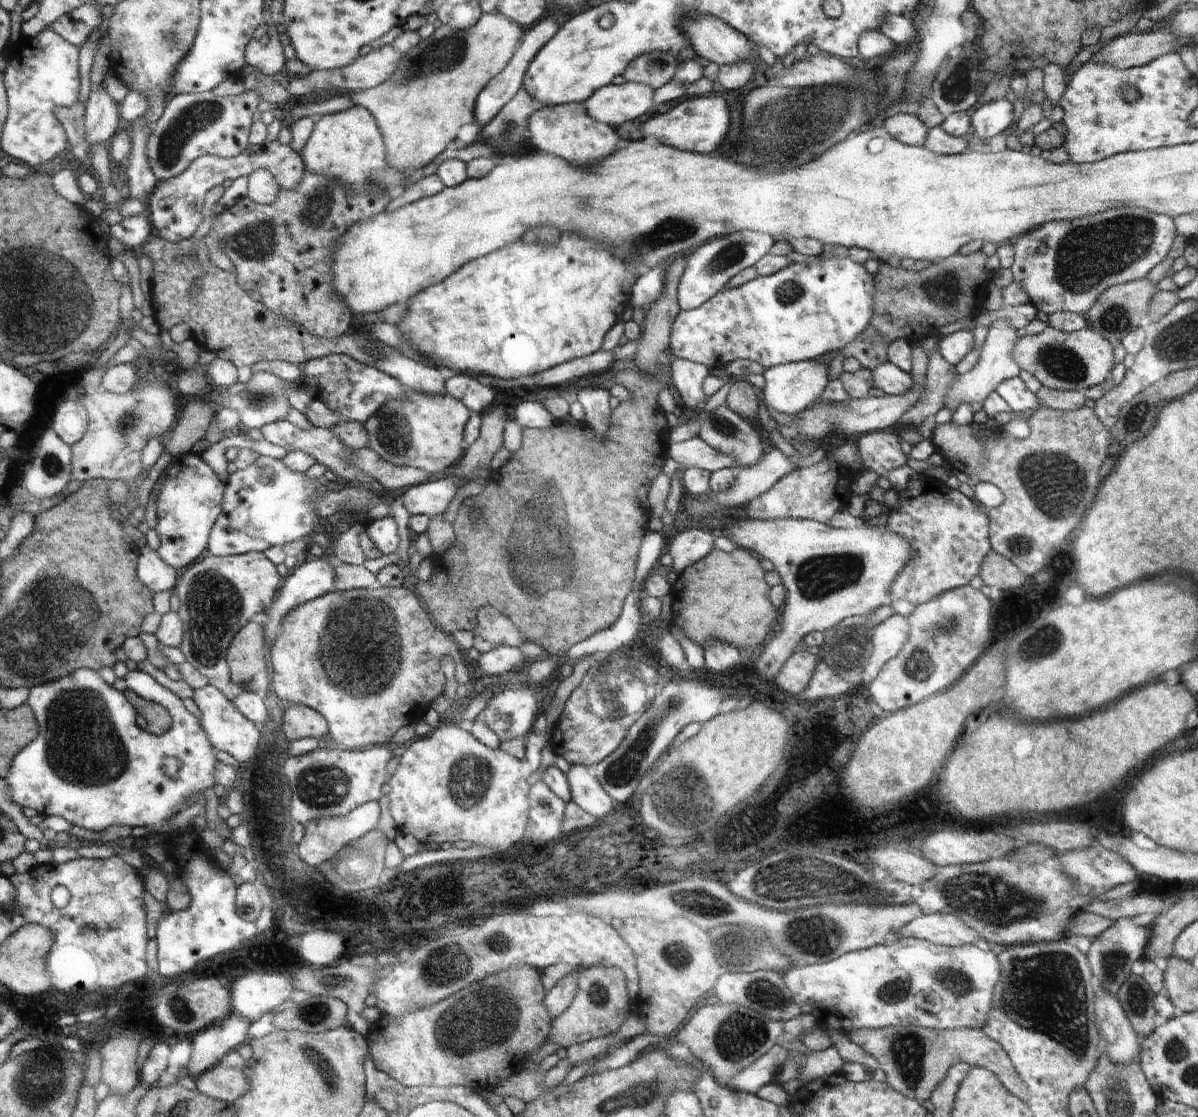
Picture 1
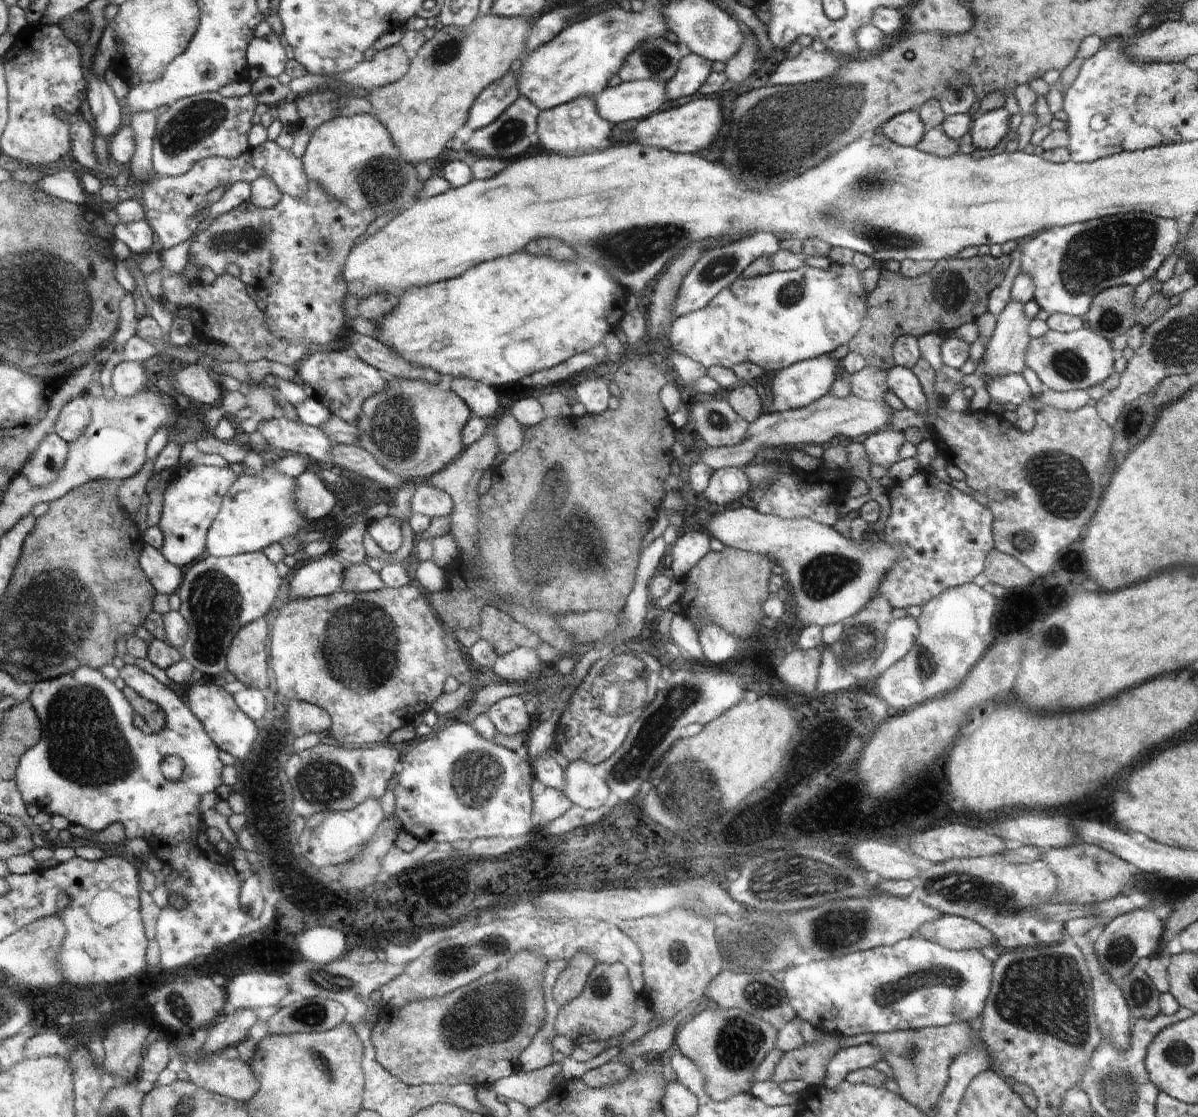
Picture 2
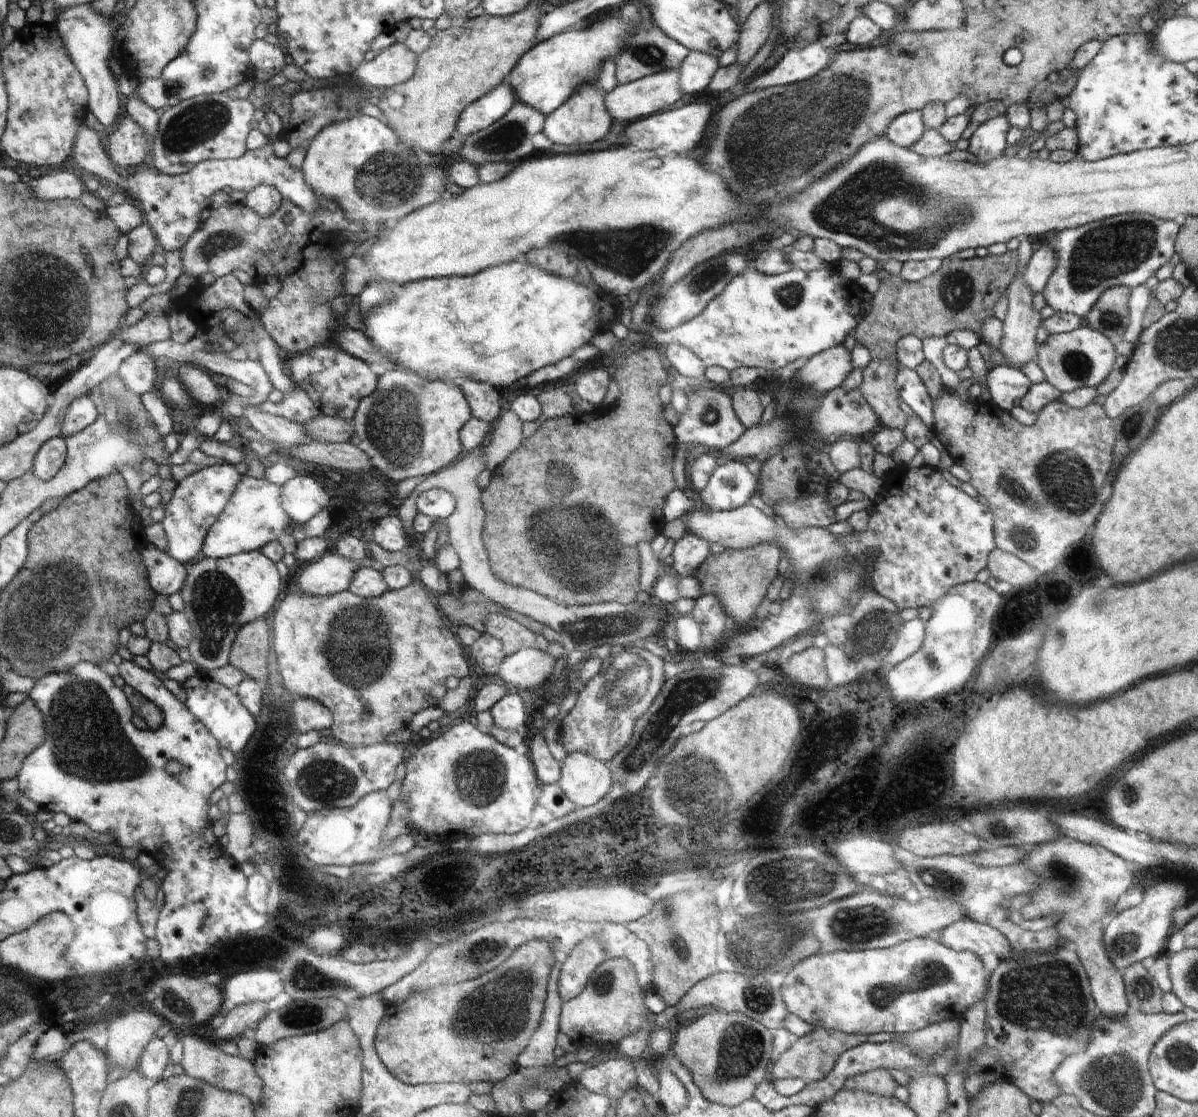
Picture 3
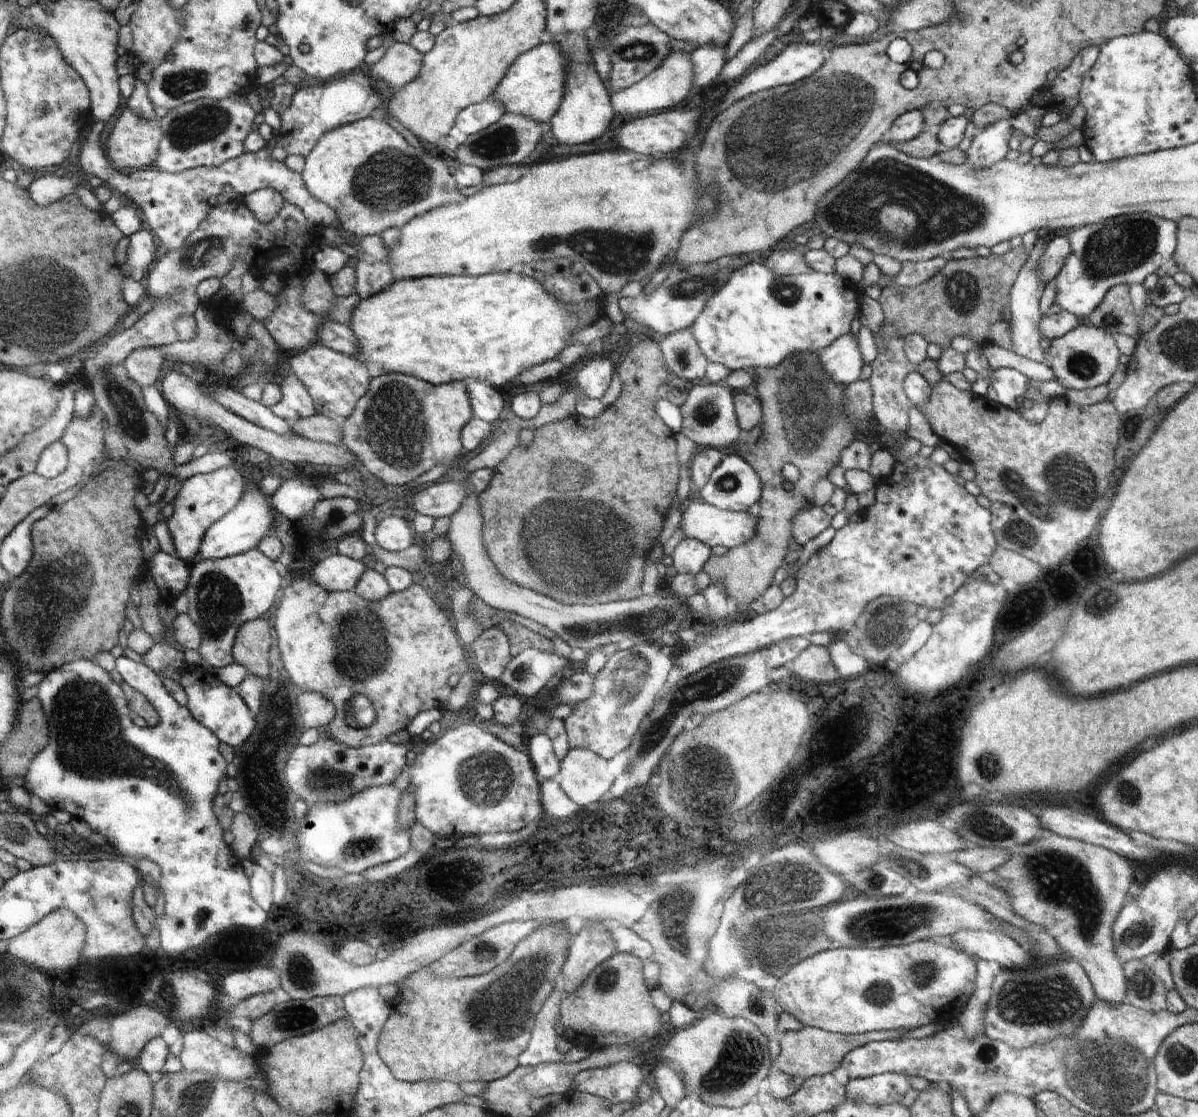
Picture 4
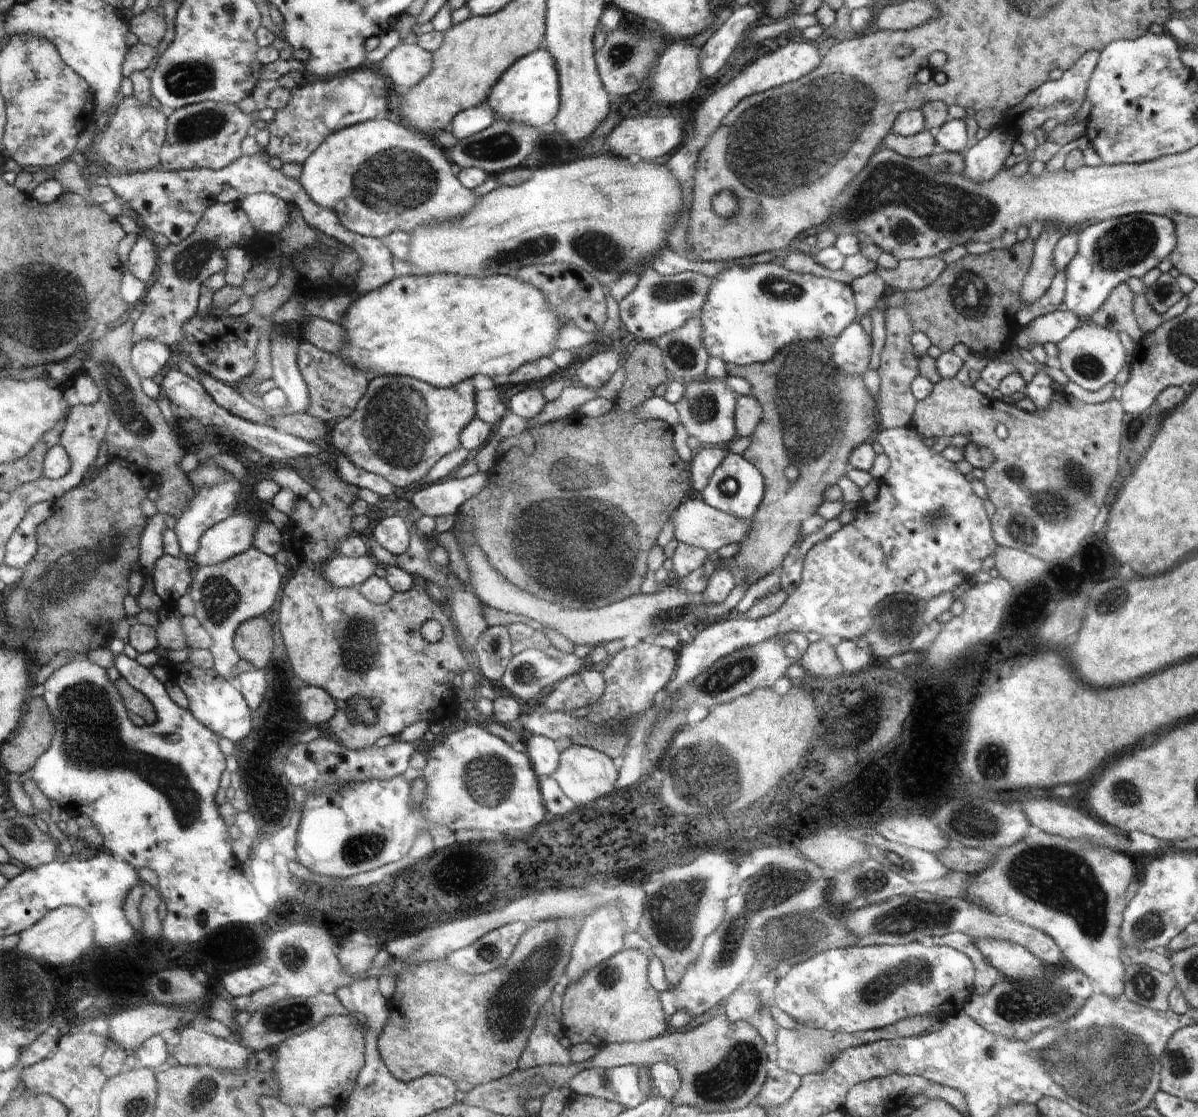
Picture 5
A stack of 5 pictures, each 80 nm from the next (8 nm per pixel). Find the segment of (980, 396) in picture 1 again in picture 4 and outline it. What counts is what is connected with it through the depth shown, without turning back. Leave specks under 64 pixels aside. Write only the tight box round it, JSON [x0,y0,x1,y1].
[1009,234,1050,362]

